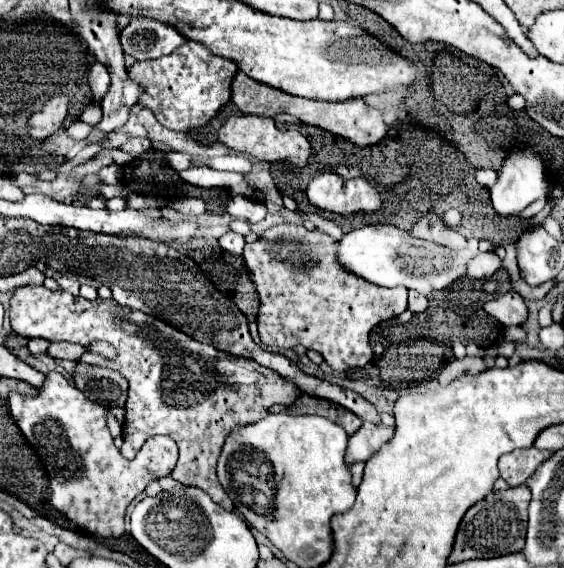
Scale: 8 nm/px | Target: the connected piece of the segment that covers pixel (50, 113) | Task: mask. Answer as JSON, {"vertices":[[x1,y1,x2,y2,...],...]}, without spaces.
{"vertices":[[64,95,52,97,42,111,30,117,30,135,34,139,46,139,56,133,68,113,68,99]]}

